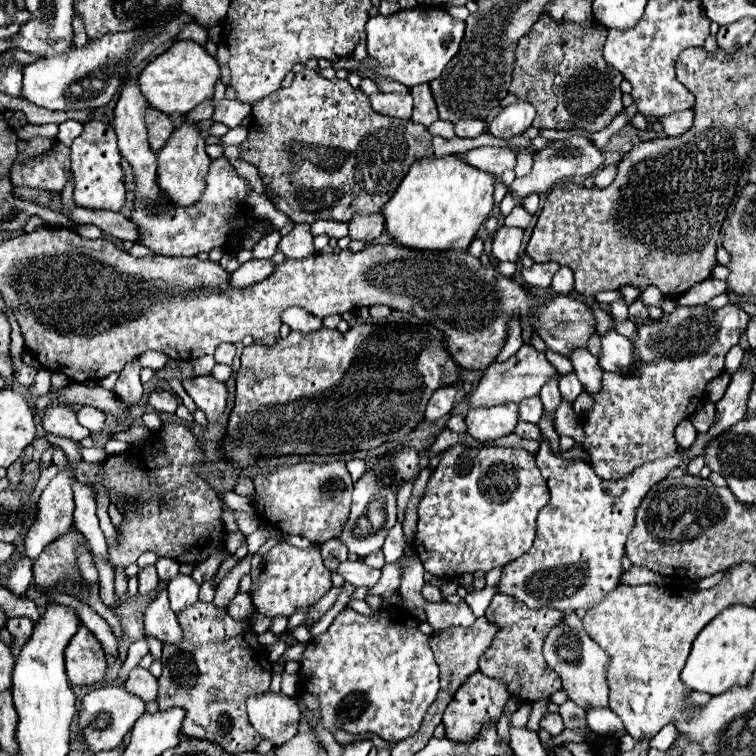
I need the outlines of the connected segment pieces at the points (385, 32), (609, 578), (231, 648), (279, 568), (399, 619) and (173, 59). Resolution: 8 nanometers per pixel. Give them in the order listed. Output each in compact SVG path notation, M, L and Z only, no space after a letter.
M417 6L411 10L399 10L391 16L373 16L367 22L367 56L377 62L375 68L357 68L361 78L369 80L395 80L413 88L441 76L449 60L459 52L459 44L465 34L465 22L457 22L447 10L439 6Z
M541 440L535 460L549 484L551 500L537 516L537 534L531 550L503 566L497 590L529 608L547 606L563 612L577 608L589 610L617 588L623 574L621 560L625 556L625 542L633 530L635 512L651 486L679 466L681 450L675 456L643 464L621 480L601 480L591 464L557 458L547 440Z
M197 602L177 614L185 640L177 646L163 646L163 674L159 678L159 710L183 708L185 718L181 724L181 734L189 738L201 738L219 744L229 754L251 752L261 738L253 732L253 726L247 718L247 698L253 694L263 694L271 684L271 662L267 660L265 646L259 644L257 634L251 632L249 622L233 620L225 610L219 610L215 604Z
M287 542L271 548L257 570L251 570L251 598L253 606L259 614L275 618L275 616L291 616L301 608L309 608L315 604L329 588L331 574L321 560L321 546L313 544L311 548L295 548Z
M351 608L337 614L327 632L315 636L301 656L301 690L319 700L319 718L315 720L313 712L301 712L301 722L307 722L311 728L319 722L331 734L335 730L349 734L373 732L391 744L413 736L439 692L439 668L429 648L429 636L419 632L417 626L419 622L403 608L387 608L371 618Z
M177 40L169 50L159 54L139 74L139 88L149 100L149 106L169 116L185 116L203 100L209 100L215 92L215 84L221 78L219 64L209 52L193 40Z

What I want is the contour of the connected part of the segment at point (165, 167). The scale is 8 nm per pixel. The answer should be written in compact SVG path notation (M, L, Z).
M181 122L177 126L177 132L173 132L173 136L169 138L169 144L165 144L165 148L161 148L161 152L157 154L157 162L157 184L163 194L175 206L193 206L205 190L205 176L211 164L209 156L205 154L205 140L201 138L199 128L191 122Z

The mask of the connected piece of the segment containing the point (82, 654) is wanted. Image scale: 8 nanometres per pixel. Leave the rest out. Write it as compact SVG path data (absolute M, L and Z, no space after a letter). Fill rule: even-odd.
M83 624L65 648L65 670L71 686L93 686L105 678L107 660L101 642Z

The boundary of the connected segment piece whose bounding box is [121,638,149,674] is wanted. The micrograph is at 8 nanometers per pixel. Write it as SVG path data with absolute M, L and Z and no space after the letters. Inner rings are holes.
M141 638L141 640L137 640L137 642L133 642L131 646L129 646L129 654L127 654L127 660L123 662L123 674L127 674L133 666L137 666L139 664L139 660L145 656L145 654L149 654L149 646L147 646L147 640L145 638Z

